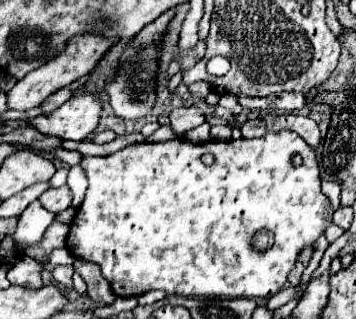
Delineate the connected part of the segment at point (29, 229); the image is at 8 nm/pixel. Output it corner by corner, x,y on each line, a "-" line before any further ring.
38,201
30,203
18,219
16,241
20,245
32,245
32,243
40,241
52,221
54,221
54,215
50,211
46,211

